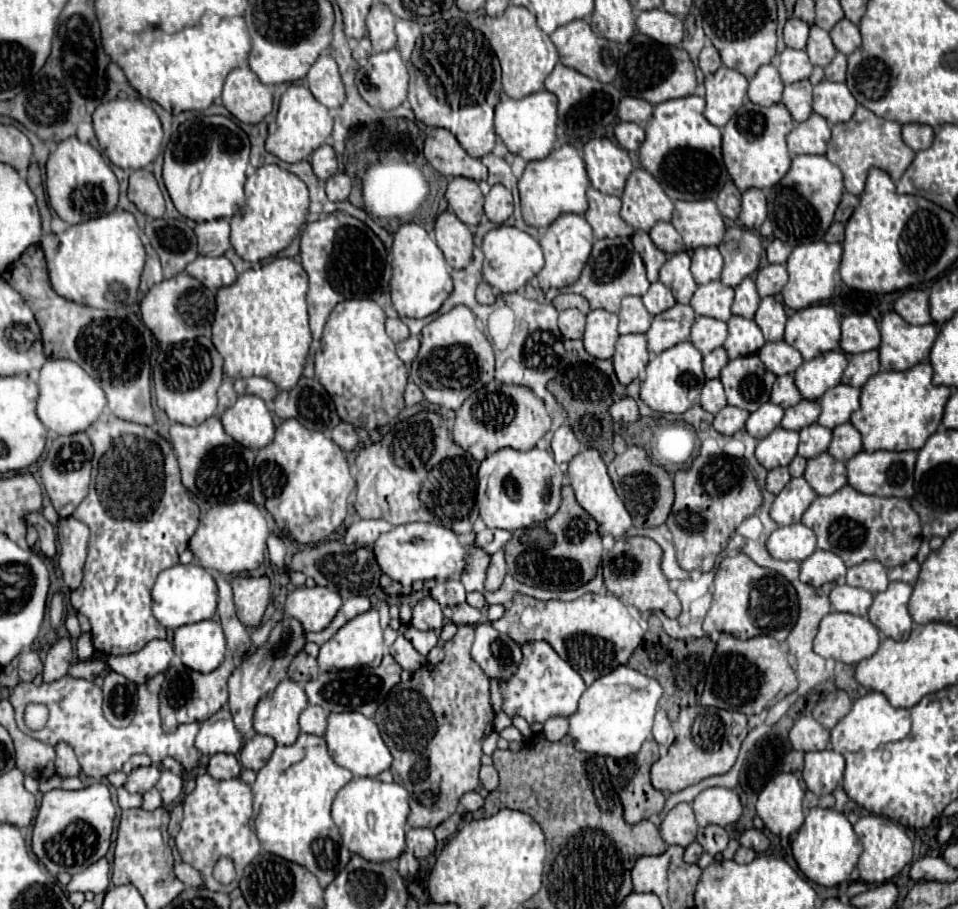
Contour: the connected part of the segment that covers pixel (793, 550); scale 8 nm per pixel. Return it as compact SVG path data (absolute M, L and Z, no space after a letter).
M792 523L778 527L766 541L766 547L774 559L804 561L816 551L816 535L804 523Z

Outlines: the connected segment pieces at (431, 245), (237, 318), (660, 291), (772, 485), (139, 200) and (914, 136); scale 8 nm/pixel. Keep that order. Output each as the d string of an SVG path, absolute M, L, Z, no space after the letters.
M406 223L406 225L400 225L400 229L396 231L394 235L394 245L390 249L388 255L388 262L392 267L392 277L389 282L389 292L391 295L392 303L394 303L394 309L398 311L400 317L414 317L414 319L424 319L432 313L436 313L442 303L448 299L448 295L452 293L452 281L454 285L454 279L458 275L462 275L466 269L468 269L470 263L464 267L464 269L452 269L452 267L446 269L446 259L440 251L440 247L436 245L436 233L429 233L424 231L424 227L416 225L416 223Z
M276 257L270 263L260 267L252 267L238 275L234 285L222 287L216 295L216 315L212 325L212 341L218 353L224 359L224 373L238 377L266 377L276 383L280 391L292 389L304 369L306 355L312 343L310 327L308 327L308 309L306 309L306 291L308 291L308 275L302 265L290 257Z
M656 281L656 283L650 285L648 293L642 295L642 301L644 301L644 307L646 307L652 315L662 313L662 311L670 309L670 307L676 303L672 291L670 291L664 283L660 283L660 281Z
M778 467L778 469L772 469L768 473L768 479L766 479L766 489L774 495L778 495L790 481L790 473L788 473L788 467Z
M136 169L130 175L128 199L138 207L138 211L152 219L164 215L164 197L150 169Z
M910 123L910 125L902 127L902 139L912 151L922 151L922 149L928 149L932 145L934 131L930 125Z

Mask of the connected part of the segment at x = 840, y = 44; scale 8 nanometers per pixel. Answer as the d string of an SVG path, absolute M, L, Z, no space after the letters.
M848 19L838 21L838 25L834 25L834 29L830 31L830 37L832 37L834 47L836 47L840 53L844 53L844 55L854 53L854 51L860 47L860 43L862 43L858 25L854 25L854 23L848 21Z

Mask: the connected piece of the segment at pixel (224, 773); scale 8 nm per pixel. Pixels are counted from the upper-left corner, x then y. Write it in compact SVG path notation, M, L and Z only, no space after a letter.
M216 753L210 757L210 763L208 763L208 773L214 777L214 779L234 779L238 777L242 771L236 755L230 755L230 753Z

